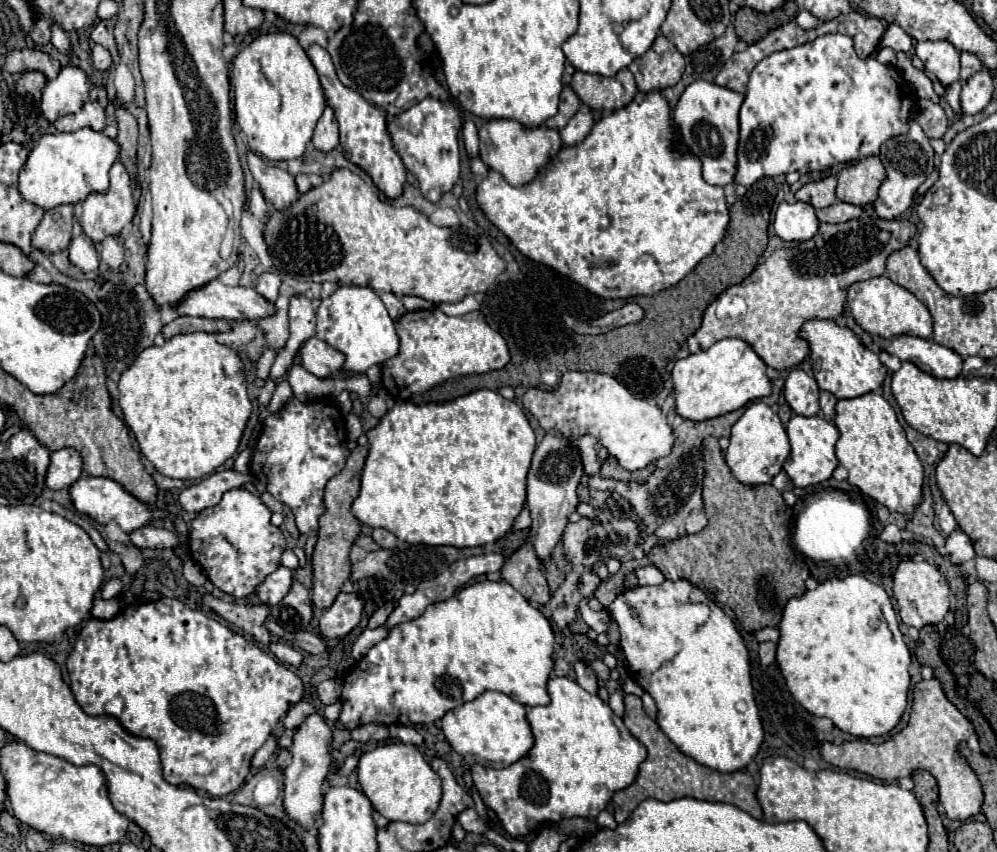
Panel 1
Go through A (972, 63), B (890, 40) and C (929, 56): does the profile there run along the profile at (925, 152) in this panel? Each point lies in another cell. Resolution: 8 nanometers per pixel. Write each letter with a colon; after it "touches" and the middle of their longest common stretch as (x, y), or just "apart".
A: apart
B: apart
C: apart

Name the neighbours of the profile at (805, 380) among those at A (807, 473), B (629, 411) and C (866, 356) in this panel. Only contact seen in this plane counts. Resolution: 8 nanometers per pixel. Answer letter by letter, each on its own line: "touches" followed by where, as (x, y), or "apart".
A: touches (805, 415)
B: apart
C: touches (816, 382)

